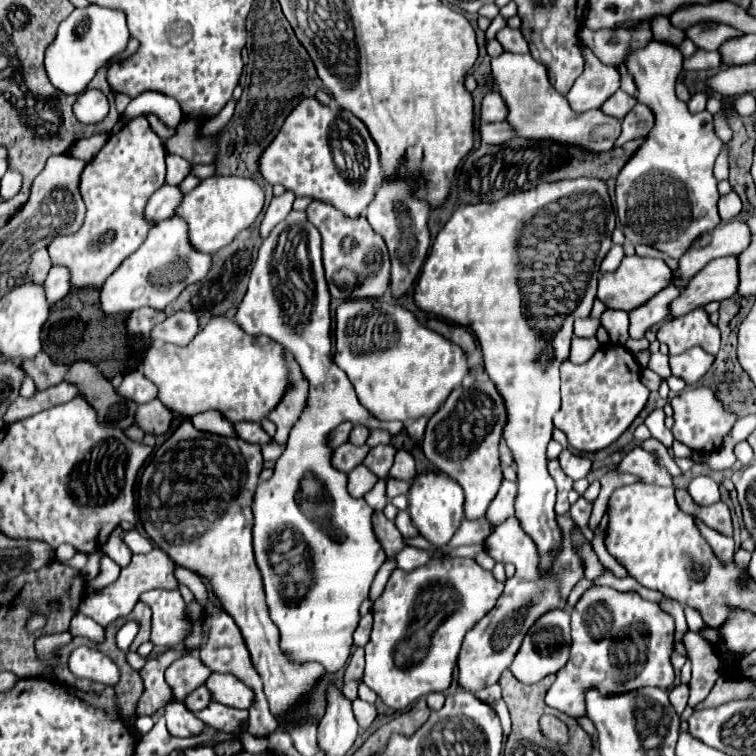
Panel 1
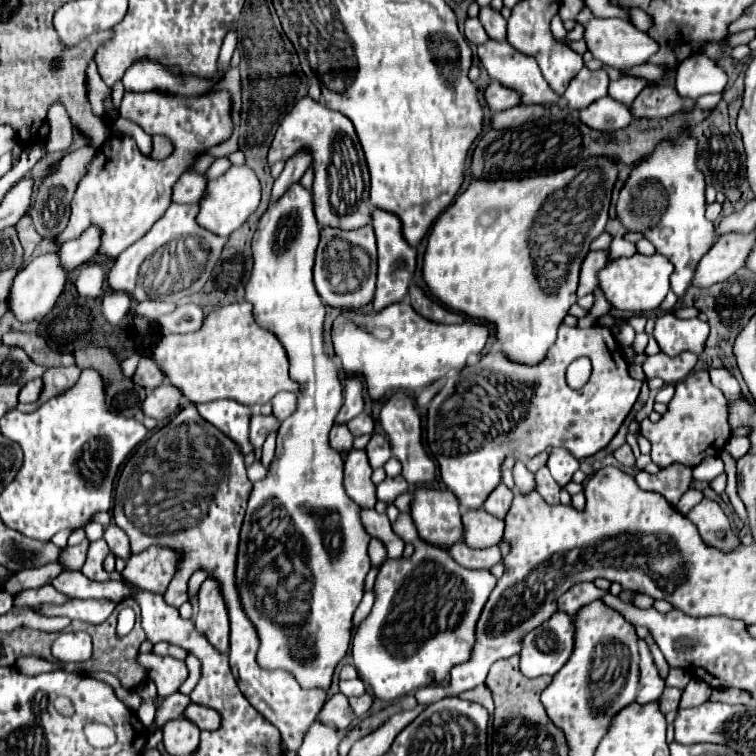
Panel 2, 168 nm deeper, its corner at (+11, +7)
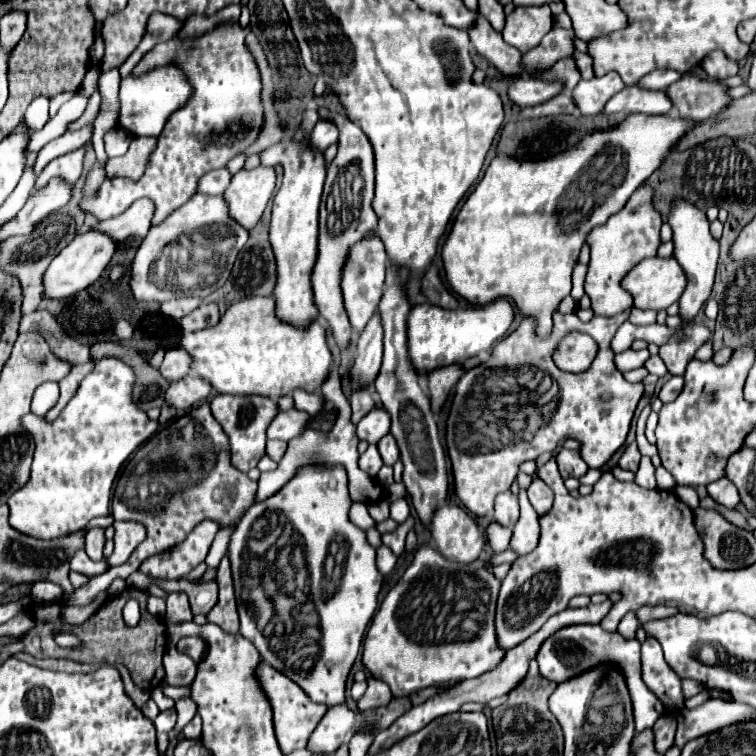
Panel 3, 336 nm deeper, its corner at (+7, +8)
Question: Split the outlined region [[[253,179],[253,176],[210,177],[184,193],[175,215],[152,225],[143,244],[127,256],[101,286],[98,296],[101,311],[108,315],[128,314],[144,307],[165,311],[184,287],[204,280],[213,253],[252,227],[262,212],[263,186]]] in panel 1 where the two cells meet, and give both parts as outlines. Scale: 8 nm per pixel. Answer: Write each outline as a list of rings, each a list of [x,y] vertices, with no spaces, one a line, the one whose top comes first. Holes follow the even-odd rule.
[[[219,176],[210,177],[199,182],[191,191],[184,193],[179,206],[175,208],[175,215],[183,219],[188,228],[188,243],[193,250],[199,253],[213,255],[220,248],[231,244],[240,232],[252,227],[259,213],[262,212],[265,194],[262,184],[257,184],[254,177]]]
[[[176,216],[166,218],[152,225],[143,244],[127,256],[101,286],[98,296],[101,311],[108,315],[128,314],[144,307],[165,311],[184,287],[204,280],[211,261],[212,255],[199,253],[190,247],[188,228],[183,219]]]

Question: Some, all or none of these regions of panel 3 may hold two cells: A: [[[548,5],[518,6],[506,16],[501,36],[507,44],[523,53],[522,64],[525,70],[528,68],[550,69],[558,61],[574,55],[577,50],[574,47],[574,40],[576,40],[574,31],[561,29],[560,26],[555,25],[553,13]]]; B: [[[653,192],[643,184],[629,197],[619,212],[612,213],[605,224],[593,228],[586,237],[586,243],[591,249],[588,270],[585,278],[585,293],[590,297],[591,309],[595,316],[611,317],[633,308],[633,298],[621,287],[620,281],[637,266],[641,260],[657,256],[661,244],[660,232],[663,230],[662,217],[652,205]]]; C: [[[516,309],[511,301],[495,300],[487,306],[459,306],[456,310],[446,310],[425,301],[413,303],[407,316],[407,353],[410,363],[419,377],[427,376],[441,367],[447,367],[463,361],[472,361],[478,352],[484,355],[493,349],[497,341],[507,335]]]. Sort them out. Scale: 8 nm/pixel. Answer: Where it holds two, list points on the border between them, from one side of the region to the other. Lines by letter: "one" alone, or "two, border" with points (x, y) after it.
A: two, border (554, 24), (538, 44), (523, 53)
B: one
C: one

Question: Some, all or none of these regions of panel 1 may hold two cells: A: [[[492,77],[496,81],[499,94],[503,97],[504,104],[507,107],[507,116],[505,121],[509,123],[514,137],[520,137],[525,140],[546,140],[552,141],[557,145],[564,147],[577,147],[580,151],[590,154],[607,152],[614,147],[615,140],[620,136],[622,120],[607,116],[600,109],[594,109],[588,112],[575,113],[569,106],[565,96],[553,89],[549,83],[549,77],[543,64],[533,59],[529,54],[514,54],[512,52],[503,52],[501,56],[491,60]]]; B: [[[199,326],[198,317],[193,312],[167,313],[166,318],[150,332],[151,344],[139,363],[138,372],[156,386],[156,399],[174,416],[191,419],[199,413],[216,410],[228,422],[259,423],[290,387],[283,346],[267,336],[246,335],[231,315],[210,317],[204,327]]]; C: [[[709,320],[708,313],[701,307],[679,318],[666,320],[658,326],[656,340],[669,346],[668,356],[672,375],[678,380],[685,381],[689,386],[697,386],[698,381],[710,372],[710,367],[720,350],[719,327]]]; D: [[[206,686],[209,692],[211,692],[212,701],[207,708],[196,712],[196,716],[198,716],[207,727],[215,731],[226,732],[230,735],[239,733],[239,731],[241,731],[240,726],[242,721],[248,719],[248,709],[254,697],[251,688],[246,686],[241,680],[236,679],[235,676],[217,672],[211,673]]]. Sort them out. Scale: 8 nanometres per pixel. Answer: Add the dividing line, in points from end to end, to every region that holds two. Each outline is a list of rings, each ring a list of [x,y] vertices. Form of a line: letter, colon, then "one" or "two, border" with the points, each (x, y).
A: one
B: two, border (200, 328), (184, 345), (163, 342), (161, 340), (153, 340), (151, 342)
C: two, border (715, 355), (708, 353), (698, 345), (694, 345), (681, 353), (669, 357)
D: two, border (212, 701), (230, 706), (247, 709)

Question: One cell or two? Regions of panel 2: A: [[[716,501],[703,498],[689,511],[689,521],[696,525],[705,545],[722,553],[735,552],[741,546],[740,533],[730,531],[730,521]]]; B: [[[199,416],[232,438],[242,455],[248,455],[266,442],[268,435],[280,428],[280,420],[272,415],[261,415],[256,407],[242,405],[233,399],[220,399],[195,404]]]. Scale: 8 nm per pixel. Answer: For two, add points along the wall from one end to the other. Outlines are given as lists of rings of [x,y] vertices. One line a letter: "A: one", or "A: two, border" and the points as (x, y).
A: one
B: two, border (256, 410), (251, 416), (248, 433), (251, 444), (255, 449)

